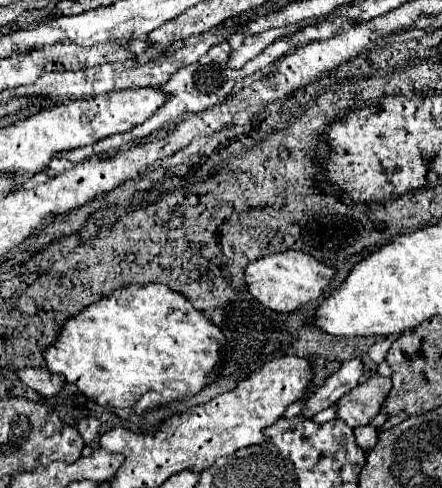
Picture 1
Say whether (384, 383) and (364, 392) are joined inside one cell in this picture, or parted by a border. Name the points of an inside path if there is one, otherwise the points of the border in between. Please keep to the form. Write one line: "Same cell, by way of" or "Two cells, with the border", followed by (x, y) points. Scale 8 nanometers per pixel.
Same cell, by way of (372, 384)

